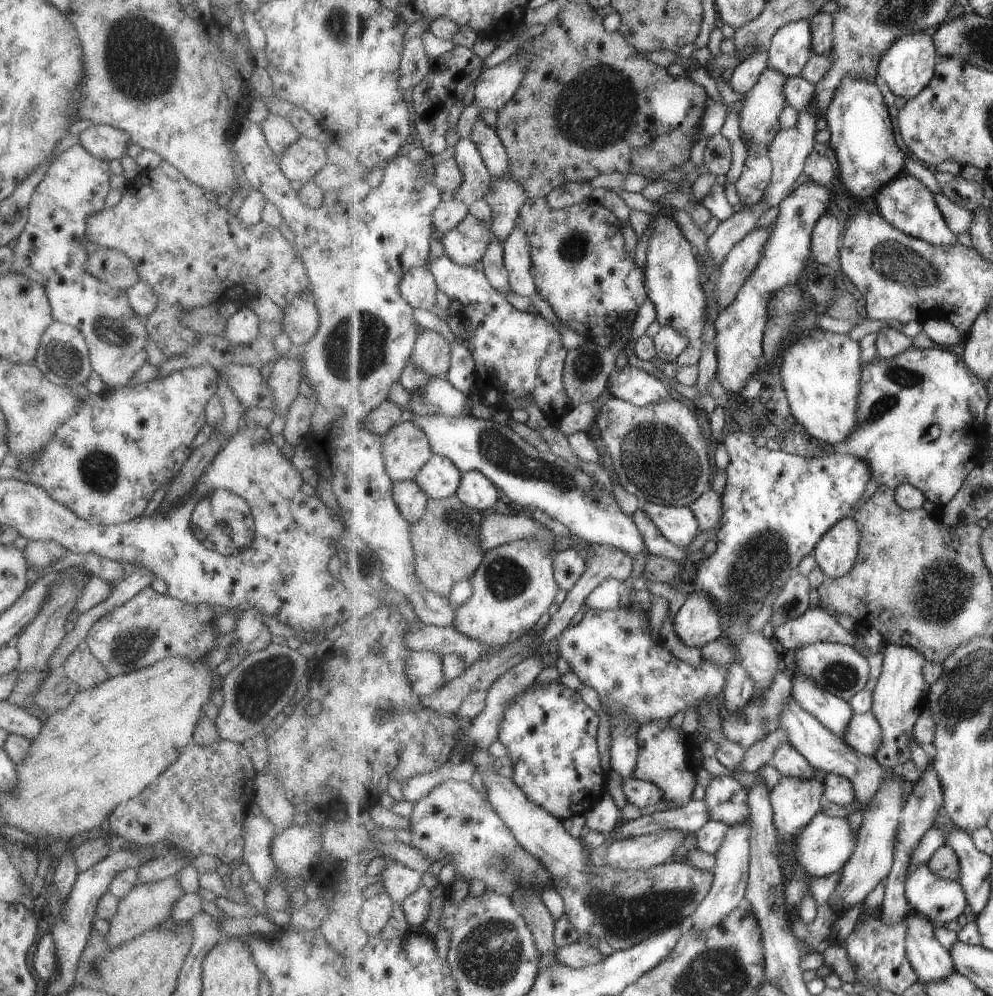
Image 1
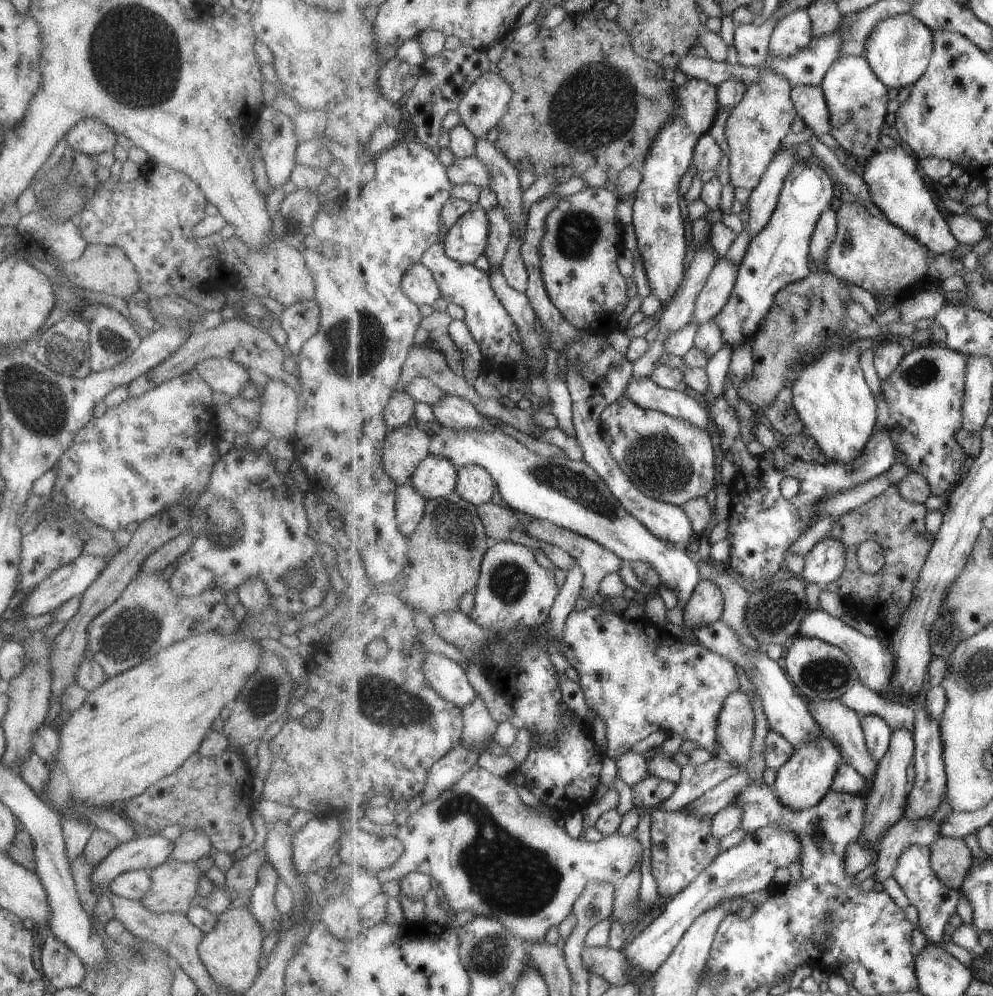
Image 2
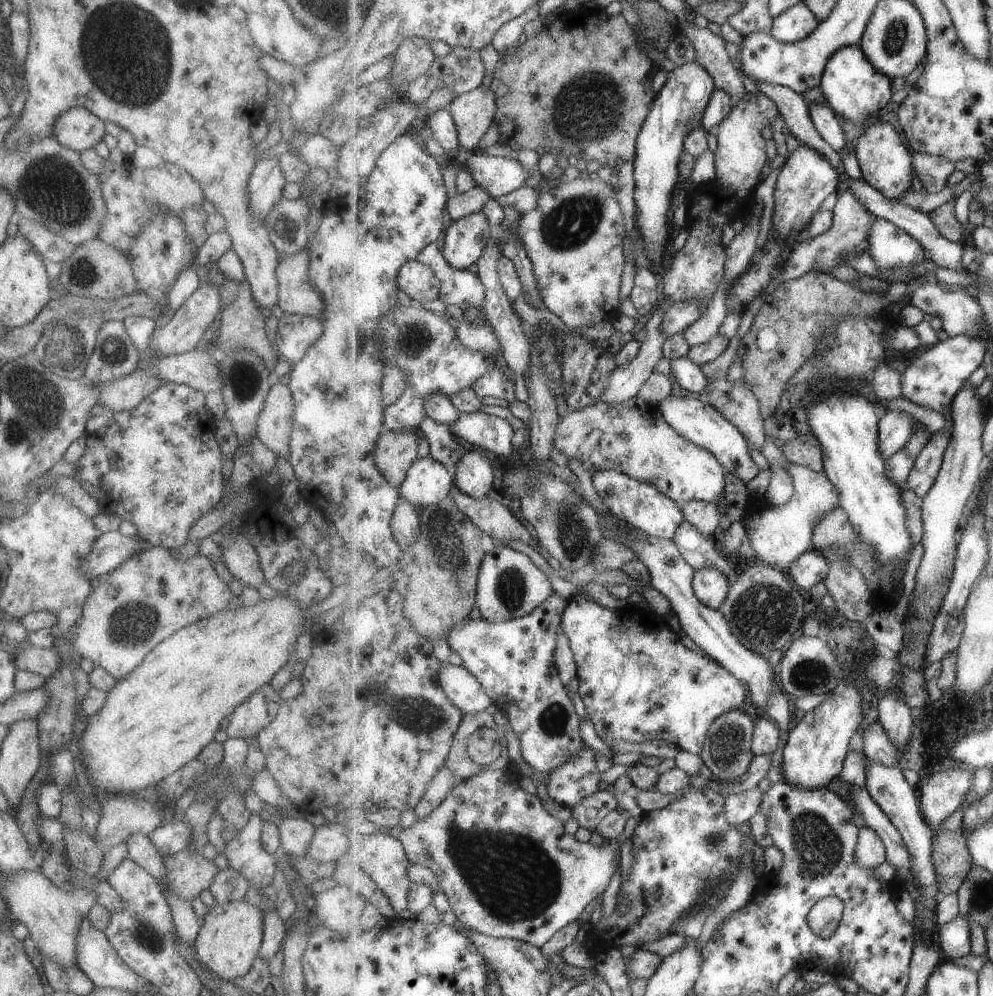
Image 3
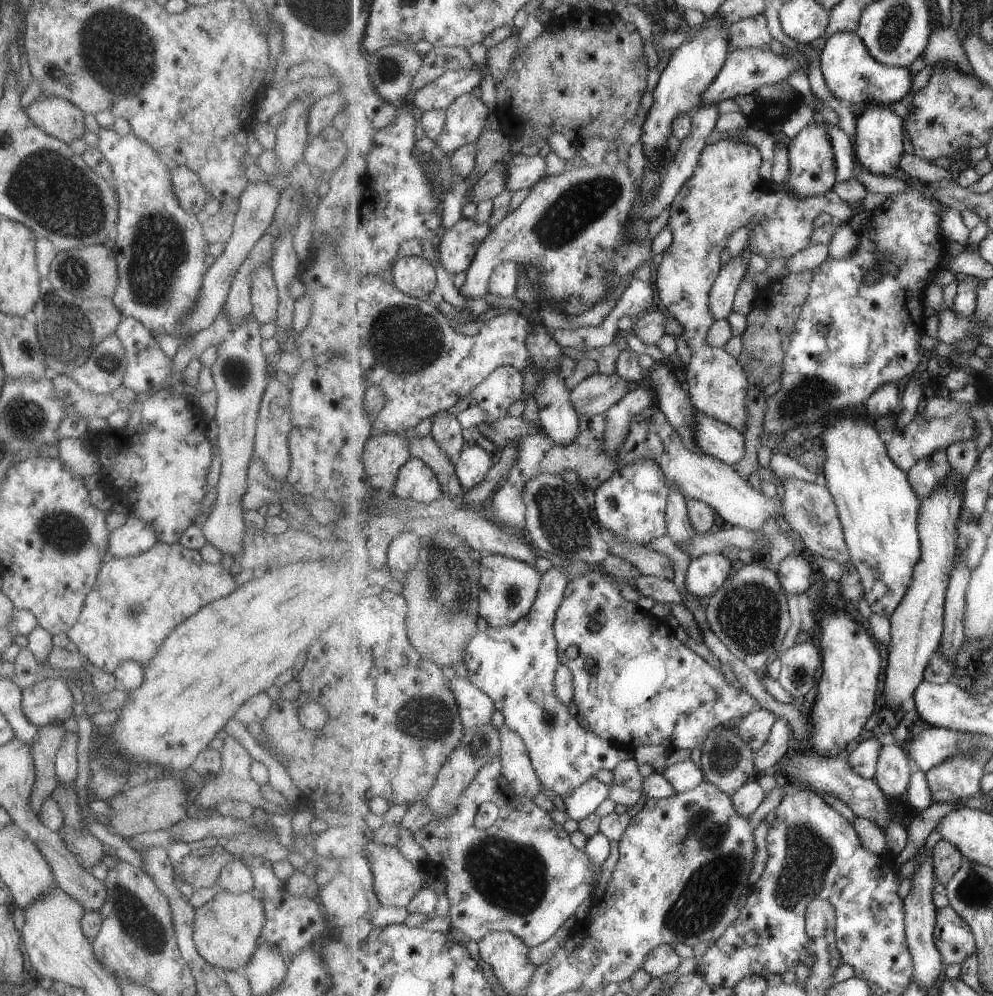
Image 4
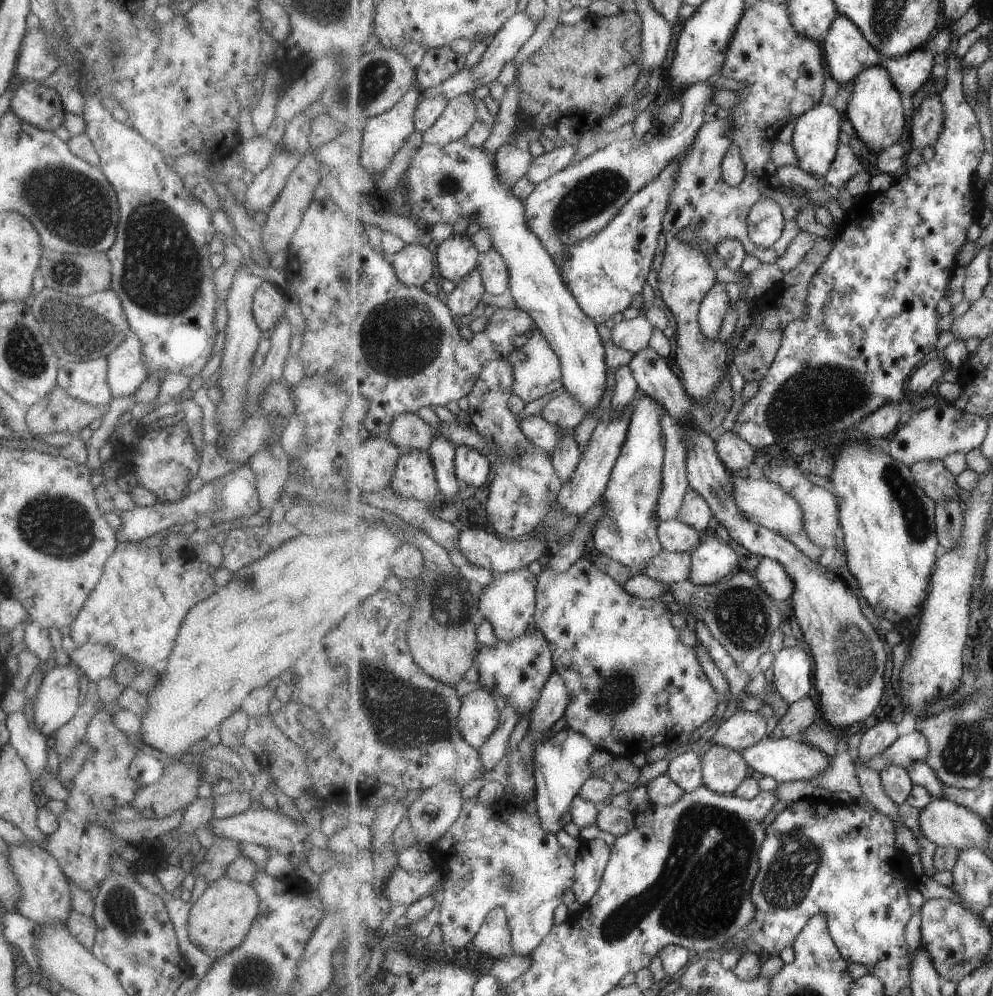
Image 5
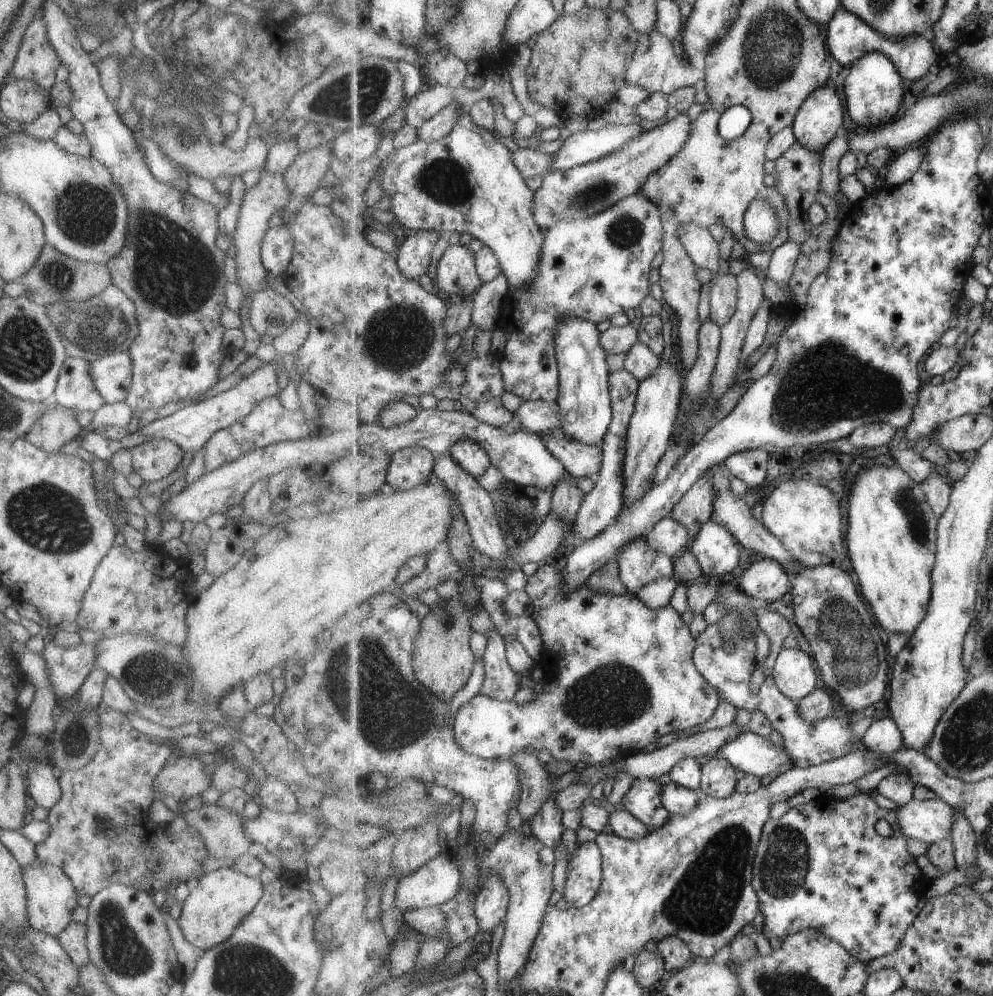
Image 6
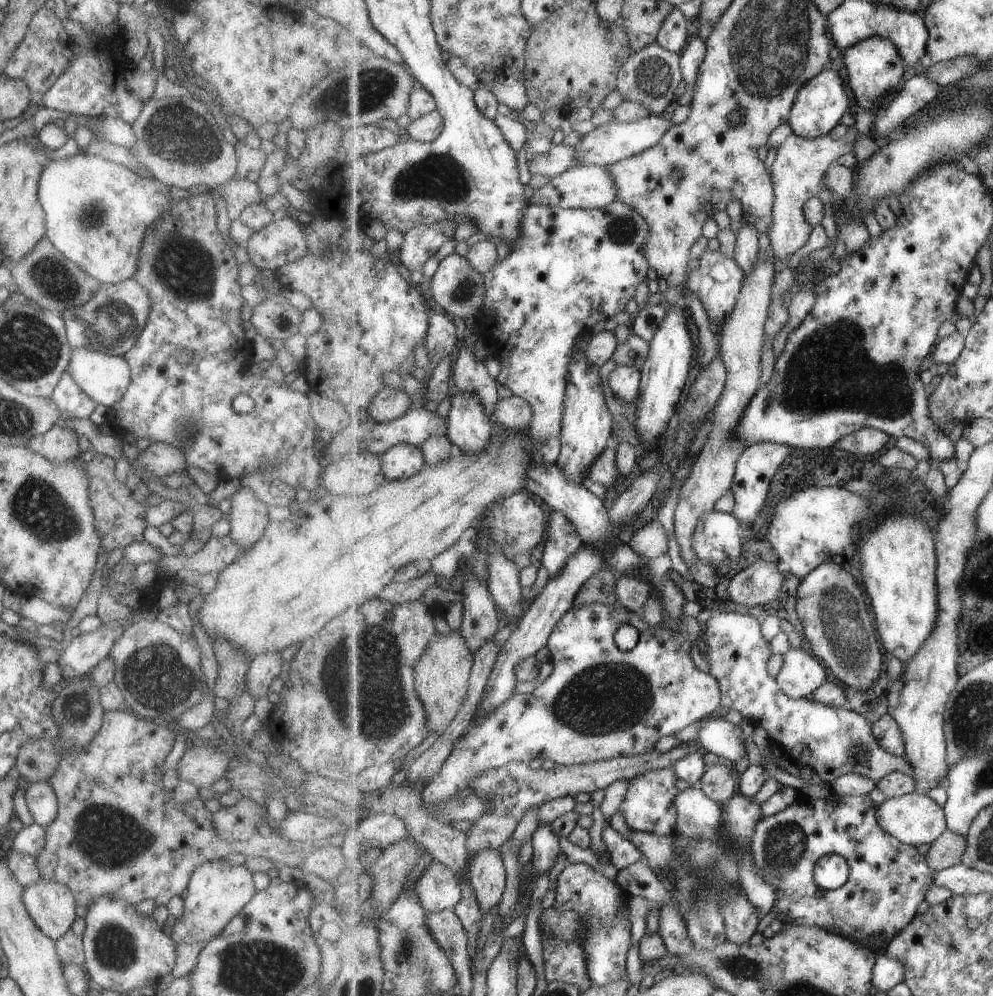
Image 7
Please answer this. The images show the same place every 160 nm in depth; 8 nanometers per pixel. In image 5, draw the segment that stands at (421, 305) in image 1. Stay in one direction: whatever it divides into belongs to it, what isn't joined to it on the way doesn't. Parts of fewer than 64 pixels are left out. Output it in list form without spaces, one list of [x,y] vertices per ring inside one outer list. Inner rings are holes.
[[[407,245],[397,255],[390,257],[401,282],[410,287],[423,286],[435,275],[435,256],[423,245]]]

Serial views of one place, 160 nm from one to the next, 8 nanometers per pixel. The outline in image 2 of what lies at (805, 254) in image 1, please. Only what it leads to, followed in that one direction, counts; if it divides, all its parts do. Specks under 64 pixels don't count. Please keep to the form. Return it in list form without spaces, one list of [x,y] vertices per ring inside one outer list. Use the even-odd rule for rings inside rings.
[[[797,162],[789,177],[783,182],[783,191],[777,209],[767,228],[752,238],[748,251],[739,264],[737,284],[731,292],[729,302],[717,316],[717,324],[723,330],[723,341],[737,350],[745,342],[753,343],[753,338],[768,318],[776,294],[789,284],[801,281],[813,272],[810,263],[810,245],[821,216],[836,205],[835,181],[815,164]]]

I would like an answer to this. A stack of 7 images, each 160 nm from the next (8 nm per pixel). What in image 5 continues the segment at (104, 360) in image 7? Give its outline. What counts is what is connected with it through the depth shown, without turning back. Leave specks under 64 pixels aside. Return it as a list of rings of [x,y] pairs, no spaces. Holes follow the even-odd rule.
[[[131,330],[106,359],[108,362],[106,384],[112,398],[132,396],[148,377],[146,364],[142,361],[141,343]]]

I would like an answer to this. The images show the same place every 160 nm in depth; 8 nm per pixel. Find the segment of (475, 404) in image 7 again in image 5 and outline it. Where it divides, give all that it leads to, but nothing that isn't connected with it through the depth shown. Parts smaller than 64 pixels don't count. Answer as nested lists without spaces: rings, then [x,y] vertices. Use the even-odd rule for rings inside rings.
[[[466,447],[457,450],[455,462],[459,480],[478,488],[487,482],[491,467],[495,464],[487,454]]]

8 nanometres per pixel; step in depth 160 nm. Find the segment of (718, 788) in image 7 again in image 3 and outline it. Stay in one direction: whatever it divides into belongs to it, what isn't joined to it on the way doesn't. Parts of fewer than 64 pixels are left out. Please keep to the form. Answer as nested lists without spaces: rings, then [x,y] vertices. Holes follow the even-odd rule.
[[[743,708],[731,710],[713,722],[709,728],[708,738],[705,738],[700,758],[712,772],[713,777],[717,778],[716,785],[722,782],[735,782],[749,771],[753,760],[755,760],[751,748],[753,746],[753,732],[755,732],[755,722]]]

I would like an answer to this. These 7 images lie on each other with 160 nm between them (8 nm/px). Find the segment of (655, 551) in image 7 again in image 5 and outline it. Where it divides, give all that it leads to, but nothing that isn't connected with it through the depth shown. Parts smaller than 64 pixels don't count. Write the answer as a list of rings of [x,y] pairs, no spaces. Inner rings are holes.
[[[679,519],[660,521],[660,541],[665,550],[674,553],[692,553],[703,540],[703,533]]]

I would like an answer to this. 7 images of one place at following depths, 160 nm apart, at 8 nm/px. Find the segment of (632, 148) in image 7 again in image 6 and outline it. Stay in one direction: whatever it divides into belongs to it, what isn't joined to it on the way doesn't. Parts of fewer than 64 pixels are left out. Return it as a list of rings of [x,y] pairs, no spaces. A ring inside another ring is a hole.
[[[644,122],[636,124],[616,125],[613,123],[606,124],[603,128],[591,131],[585,129],[584,131],[577,131],[569,135],[558,153],[555,155],[551,171],[566,171],[573,167],[599,160],[603,155],[611,154],[616,150],[622,149],[632,138],[643,134],[649,130],[650,125]]]

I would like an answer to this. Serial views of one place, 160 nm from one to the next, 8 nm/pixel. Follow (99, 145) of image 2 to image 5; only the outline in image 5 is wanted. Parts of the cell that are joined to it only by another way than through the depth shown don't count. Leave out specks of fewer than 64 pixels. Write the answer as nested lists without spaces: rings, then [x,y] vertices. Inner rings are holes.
[[[24,81],[15,88],[8,106],[23,122],[44,131],[54,131],[64,123],[61,94],[35,81]]]

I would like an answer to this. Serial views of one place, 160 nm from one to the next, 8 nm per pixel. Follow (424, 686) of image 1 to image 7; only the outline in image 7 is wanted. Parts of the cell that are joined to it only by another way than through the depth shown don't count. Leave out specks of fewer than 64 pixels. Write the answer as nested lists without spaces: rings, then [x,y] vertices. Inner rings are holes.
[[[619,601],[613,605],[591,603],[582,607],[571,607],[555,625],[555,630],[553,630],[548,640],[547,646],[552,654],[552,673],[541,684],[538,684],[532,693],[513,695],[507,702],[496,708],[496,711],[490,712],[486,717],[481,717],[479,720],[473,718],[465,731],[453,743],[453,749],[444,761],[438,776],[434,777],[424,788],[423,792],[421,792],[423,800],[428,803],[437,804],[449,799],[455,799],[457,798],[455,794],[457,796],[463,795],[464,788],[469,786],[470,782],[483,771],[500,769],[513,761],[528,763],[531,760],[535,760],[535,758],[540,758],[542,761],[551,760],[556,765],[577,766],[615,757],[645,754],[655,750],[655,744],[659,742],[659,738],[677,734],[679,730],[683,730],[685,726],[693,724],[696,720],[701,721],[711,716],[719,708],[719,704],[722,704],[720,682],[711,673],[698,670],[697,664],[693,662],[693,656],[691,656],[691,648],[693,648],[693,644],[697,644],[700,641],[699,636],[701,636],[703,628],[701,628],[701,622],[697,622],[693,617],[689,618],[688,616],[681,615],[680,622],[682,623],[682,636],[681,634],[673,634],[671,629],[666,629],[661,624],[655,627],[649,626],[648,622],[643,618],[643,612],[626,609]],[[624,624],[632,625],[640,633],[639,641],[635,648],[630,651],[623,651],[621,648],[617,648],[617,644],[615,644],[615,634]]]

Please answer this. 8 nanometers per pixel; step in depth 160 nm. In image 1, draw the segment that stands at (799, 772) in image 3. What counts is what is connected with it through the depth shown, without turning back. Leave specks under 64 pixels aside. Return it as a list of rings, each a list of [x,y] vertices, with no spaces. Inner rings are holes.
[[[815,770],[815,778],[811,780],[797,777],[782,777],[771,791],[771,800],[774,808],[774,823],[778,830],[778,839],[781,843],[793,843],[794,840],[817,814],[822,813],[822,804],[825,794],[825,777],[827,773]]]

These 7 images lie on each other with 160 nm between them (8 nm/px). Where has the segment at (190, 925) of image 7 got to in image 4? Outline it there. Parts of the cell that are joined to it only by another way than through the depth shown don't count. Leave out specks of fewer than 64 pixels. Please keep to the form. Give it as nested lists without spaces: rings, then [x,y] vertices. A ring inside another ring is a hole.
[[[217,883],[215,896],[196,909],[192,940],[198,954],[218,971],[241,971],[256,950],[257,936],[263,928],[264,914],[256,894],[231,893]]]

